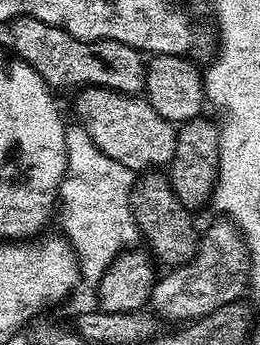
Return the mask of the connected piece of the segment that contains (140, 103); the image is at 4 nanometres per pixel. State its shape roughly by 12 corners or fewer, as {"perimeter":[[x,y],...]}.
{"perimeter":[[84,87],[75,115],[130,171],[168,166],[177,127],[146,98]]}

